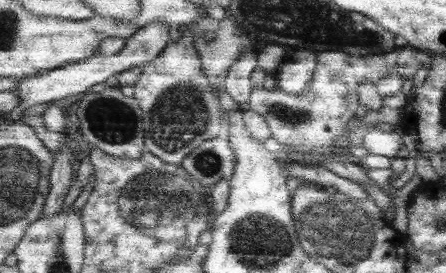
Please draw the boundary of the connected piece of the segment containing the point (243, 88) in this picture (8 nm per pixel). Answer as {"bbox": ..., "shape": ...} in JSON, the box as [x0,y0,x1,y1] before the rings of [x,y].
{"bbox":[224,48,258,107],"shape":[[[255,48],[246,50],[227,73],[224,82],[225,92],[235,100],[236,106],[246,107],[251,91],[254,89],[250,74],[258,66],[257,52]]]}

